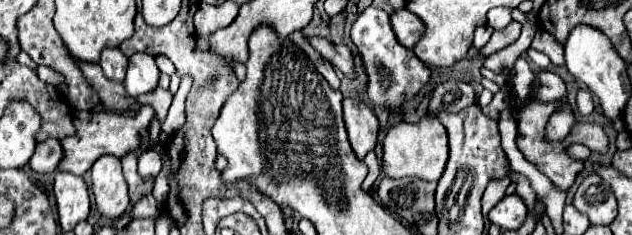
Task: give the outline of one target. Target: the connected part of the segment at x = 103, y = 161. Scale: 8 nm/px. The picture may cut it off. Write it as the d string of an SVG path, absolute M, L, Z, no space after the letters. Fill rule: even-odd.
M104 155L96 159L90 169L92 173L92 193L96 197L98 211L108 219L118 219L128 209L128 185L122 175L120 159Z

